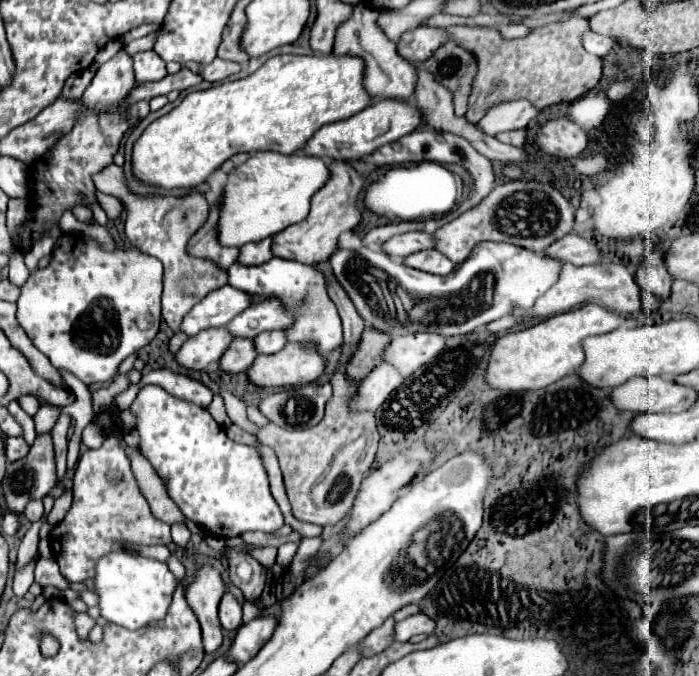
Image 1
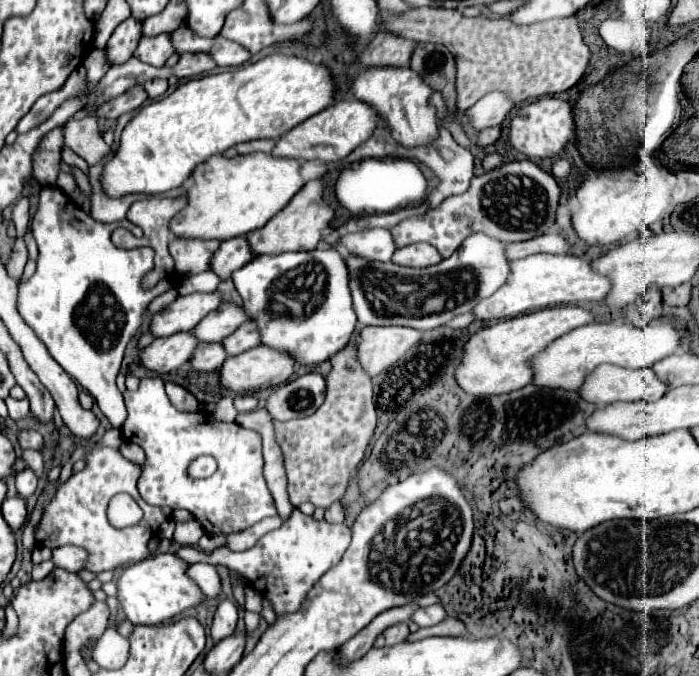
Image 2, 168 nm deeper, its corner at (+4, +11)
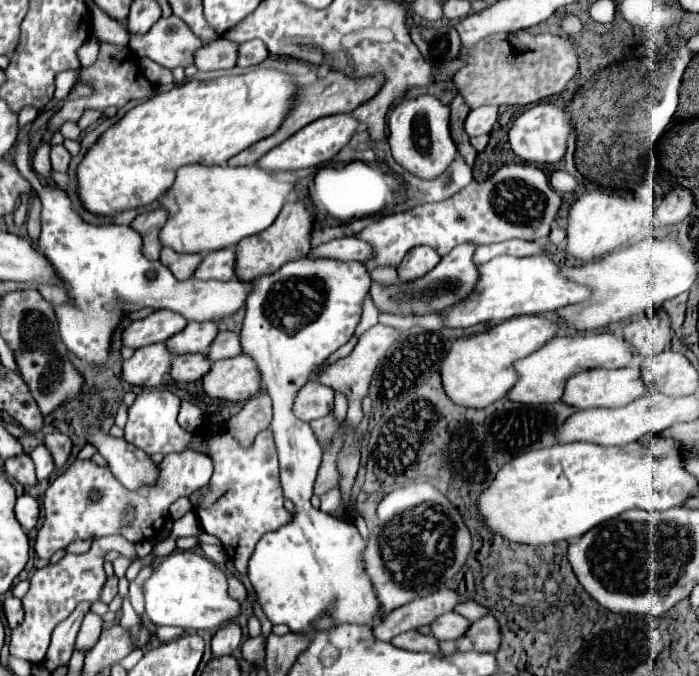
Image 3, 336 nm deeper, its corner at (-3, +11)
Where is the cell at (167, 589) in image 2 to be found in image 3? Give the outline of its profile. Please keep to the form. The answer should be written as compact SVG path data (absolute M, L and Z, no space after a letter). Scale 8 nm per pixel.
M178 551L156 565L152 577L144 583L146 615L154 625L176 625L182 629L218 629L240 615L240 603L228 595L224 571L192 551Z

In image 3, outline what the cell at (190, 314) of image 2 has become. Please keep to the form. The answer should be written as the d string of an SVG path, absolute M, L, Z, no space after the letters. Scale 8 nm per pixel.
M154 311L148 317L130 323L122 331L122 347L140 349L144 345L162 343L180 329L184 329L184 323L188 323L182 315L172 311Z

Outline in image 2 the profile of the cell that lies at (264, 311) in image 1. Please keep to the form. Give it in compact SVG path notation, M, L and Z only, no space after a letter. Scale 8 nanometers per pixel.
M221 303L221 307L215 309L213 313L209 313L193 329L193 333L197 333L199 341L207 341L207 343L223 341L225 337L229 337L233 333L233 329L237 329L245 321L249 321L249 315L245 313L243 305L237 305L237 303Z

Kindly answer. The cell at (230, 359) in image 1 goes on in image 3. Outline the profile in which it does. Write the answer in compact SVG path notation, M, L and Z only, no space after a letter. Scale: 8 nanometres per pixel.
M188 353L188 355L176 355L172 357L172 367L170 367L170 377L174 381L198 381L204 373L210 369L208 357L202 353Z

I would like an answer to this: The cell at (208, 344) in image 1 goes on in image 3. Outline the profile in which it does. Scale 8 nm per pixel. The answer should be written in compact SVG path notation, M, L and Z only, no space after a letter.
M164 343L146 345L134 351L134 355L122 361L120 377L128 385L156 389L164 383L168 369L170 369L172 353L166 349Z

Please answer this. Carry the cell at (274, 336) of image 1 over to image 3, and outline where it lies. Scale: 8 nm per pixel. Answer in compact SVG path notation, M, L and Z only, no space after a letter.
M222 331L216 335L216 339L212 341L206 357L210 361L218 361L218 359L228 359L228 357L236 357L240 355L240 337L232 331Z

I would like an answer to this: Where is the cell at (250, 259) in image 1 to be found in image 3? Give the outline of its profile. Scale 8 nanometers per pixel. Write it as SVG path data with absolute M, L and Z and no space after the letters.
M220 249L220 251L212 251L208 255L204 255L202 263L198 265L198 269L194 271L196 279L208 281L208 279L218 279L218 281L228 281L228 279L236 279L234 273L234 249Z

